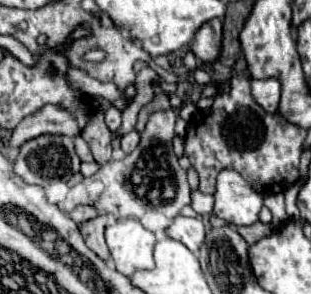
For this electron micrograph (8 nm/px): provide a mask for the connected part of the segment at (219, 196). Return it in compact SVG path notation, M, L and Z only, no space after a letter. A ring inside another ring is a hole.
M234 169L218 173L214 191L214 215L234 225L252 225L258 221L262 209L262 195L256 193L244 177Z

